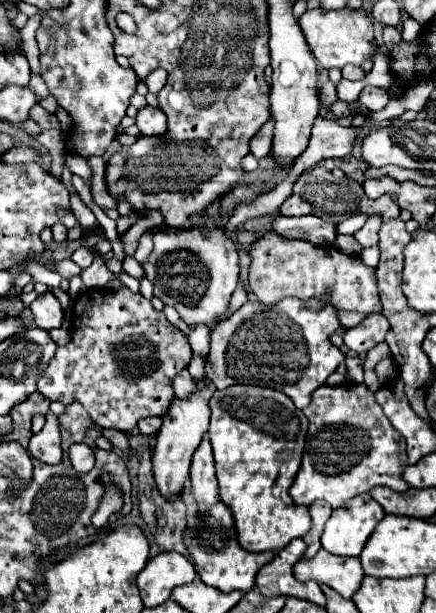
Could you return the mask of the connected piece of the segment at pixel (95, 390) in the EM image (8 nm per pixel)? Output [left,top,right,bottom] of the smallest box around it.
[38,285,192,433]

